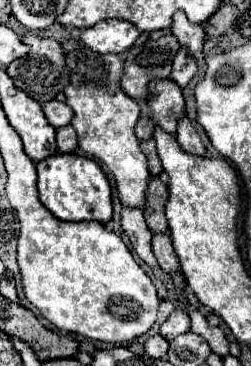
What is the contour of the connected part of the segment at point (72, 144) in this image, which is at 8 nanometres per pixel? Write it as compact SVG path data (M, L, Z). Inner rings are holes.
M66 125L66 127L56 129L56 143L58 143L58 151L60 153L72 153L78 147L74 127Z

